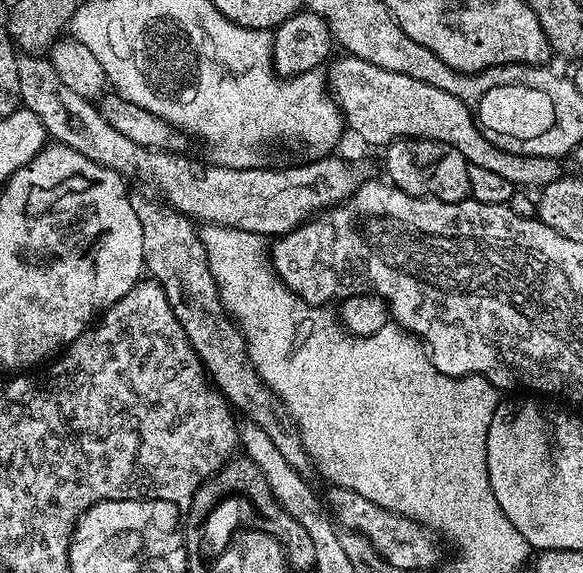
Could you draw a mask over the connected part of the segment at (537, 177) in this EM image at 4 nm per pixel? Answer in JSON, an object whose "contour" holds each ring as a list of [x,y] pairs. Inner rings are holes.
{"contour":[[[349,54],[339,55],[339,60],[328,71],[328,91],[342,111],[345,127],[350,128],[362,140],[385,146],[393,140],[436,140],[460,150],[468,163],[484,166],[488,170],[508,178],[515,186],[540,190],[545,184],[563,175],[559,161],[553,156],[521,156],[500,150],[478,129],[474,113],[460,98],[448,94],[448,90],[436,90],[420,78],[412,78],[403,72],[384,70],[372,66]]]}

